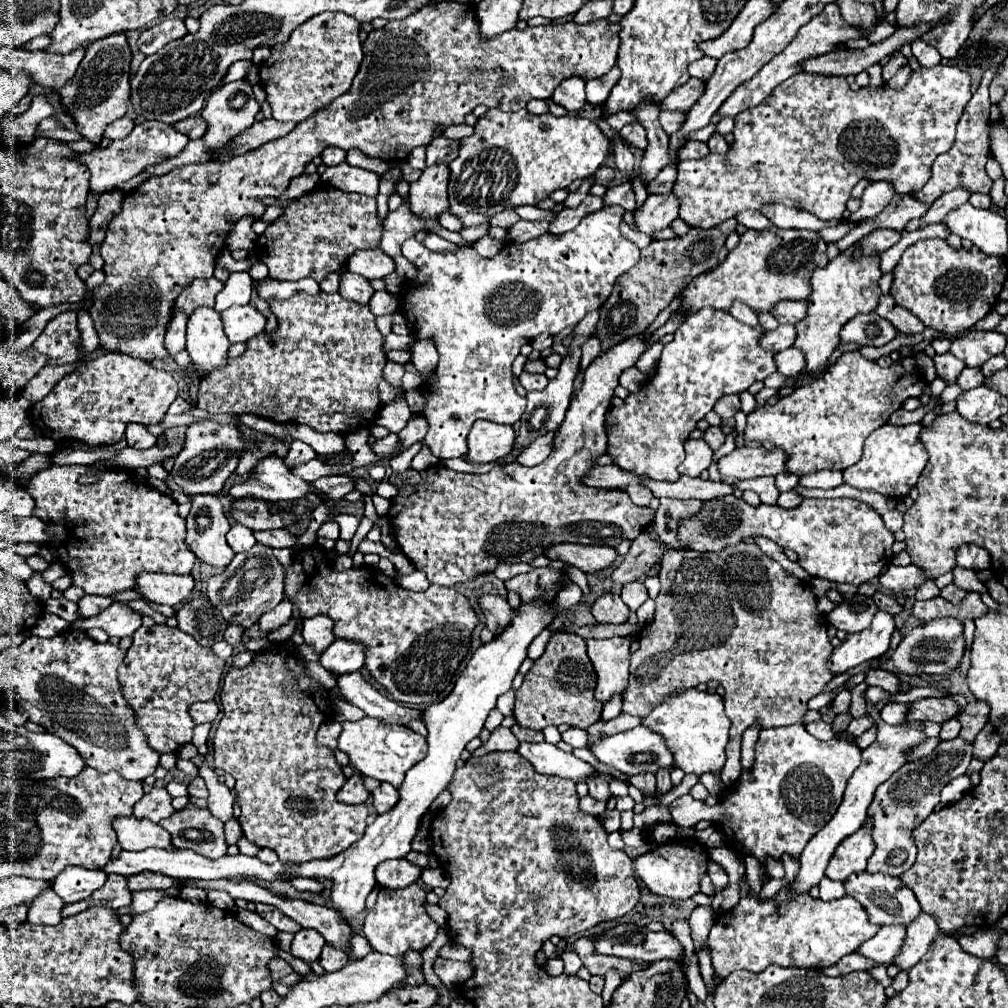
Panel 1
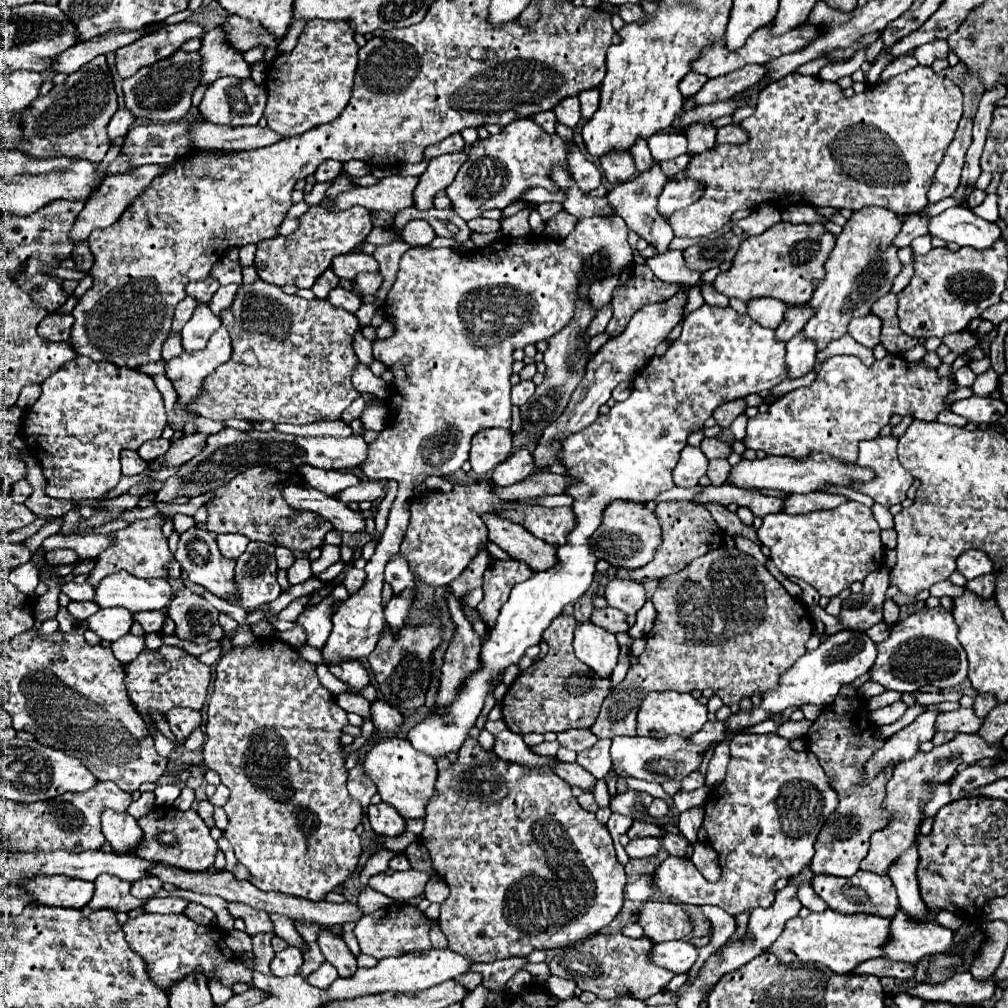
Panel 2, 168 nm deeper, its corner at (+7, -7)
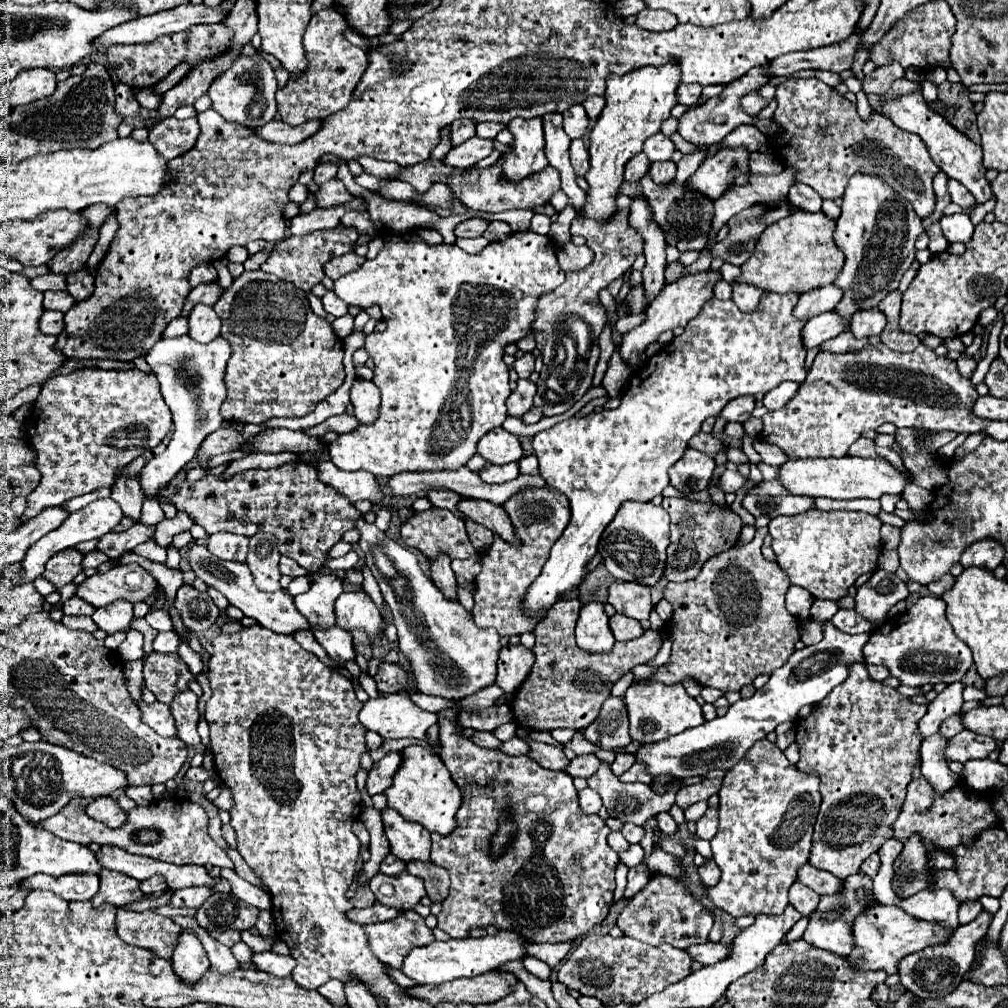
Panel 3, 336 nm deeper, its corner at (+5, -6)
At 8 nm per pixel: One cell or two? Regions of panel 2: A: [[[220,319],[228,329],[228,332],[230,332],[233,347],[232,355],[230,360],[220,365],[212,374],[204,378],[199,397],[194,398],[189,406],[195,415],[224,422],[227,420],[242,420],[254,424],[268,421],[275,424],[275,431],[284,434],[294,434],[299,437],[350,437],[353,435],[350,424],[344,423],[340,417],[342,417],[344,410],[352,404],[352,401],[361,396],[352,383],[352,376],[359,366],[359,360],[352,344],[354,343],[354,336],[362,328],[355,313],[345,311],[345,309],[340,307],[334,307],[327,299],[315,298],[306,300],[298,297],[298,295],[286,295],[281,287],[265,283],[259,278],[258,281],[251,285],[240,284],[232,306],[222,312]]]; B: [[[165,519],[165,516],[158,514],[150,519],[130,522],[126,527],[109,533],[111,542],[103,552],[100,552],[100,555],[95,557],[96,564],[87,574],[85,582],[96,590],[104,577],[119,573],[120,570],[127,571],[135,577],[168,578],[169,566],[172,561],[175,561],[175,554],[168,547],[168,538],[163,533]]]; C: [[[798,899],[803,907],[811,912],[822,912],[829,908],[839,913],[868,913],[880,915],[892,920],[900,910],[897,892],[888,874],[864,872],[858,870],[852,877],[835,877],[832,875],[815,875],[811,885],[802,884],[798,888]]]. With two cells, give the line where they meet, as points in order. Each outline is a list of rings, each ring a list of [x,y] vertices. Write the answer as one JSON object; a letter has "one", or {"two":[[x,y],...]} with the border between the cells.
{"A":{"two":[[340,420],[320,420],[305,424],[292,424],[288,422],[275,424]]},"B":"one","C":{"two":[[811,885],[811,888],[828,907]]}}

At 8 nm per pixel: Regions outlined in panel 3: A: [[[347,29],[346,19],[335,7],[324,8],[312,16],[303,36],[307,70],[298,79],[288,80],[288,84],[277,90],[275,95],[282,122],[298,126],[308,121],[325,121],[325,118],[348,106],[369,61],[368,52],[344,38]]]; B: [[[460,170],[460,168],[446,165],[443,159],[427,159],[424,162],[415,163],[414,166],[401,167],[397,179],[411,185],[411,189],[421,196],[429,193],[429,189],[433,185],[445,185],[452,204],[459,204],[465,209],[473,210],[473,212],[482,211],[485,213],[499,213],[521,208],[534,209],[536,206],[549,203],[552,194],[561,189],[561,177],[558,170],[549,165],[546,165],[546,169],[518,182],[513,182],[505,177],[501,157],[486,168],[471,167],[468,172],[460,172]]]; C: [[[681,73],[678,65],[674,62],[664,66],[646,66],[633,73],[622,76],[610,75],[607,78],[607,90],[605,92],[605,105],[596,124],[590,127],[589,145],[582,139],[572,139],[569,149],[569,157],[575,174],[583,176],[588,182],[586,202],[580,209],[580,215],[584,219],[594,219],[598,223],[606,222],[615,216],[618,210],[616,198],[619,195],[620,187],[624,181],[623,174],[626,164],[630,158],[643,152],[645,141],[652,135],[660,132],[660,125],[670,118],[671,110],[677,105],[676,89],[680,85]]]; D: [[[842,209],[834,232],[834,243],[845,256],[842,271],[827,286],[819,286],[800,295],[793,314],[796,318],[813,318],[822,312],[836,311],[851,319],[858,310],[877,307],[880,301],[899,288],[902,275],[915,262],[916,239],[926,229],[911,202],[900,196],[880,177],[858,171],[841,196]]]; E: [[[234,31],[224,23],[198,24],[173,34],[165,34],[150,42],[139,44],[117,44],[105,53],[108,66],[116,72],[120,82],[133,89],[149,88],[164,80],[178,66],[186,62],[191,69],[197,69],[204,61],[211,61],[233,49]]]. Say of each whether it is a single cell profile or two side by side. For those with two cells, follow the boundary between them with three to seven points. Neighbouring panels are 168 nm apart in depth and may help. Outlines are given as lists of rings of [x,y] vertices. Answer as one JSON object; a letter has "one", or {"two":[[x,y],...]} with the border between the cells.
{"A":"one","B":"one","C":{"two":[[588,146],[590,167],[584,176]]},"D":{"two":[[832,283],[835,283],[843,292],[840,301],[834,309]]},"E":"one"}

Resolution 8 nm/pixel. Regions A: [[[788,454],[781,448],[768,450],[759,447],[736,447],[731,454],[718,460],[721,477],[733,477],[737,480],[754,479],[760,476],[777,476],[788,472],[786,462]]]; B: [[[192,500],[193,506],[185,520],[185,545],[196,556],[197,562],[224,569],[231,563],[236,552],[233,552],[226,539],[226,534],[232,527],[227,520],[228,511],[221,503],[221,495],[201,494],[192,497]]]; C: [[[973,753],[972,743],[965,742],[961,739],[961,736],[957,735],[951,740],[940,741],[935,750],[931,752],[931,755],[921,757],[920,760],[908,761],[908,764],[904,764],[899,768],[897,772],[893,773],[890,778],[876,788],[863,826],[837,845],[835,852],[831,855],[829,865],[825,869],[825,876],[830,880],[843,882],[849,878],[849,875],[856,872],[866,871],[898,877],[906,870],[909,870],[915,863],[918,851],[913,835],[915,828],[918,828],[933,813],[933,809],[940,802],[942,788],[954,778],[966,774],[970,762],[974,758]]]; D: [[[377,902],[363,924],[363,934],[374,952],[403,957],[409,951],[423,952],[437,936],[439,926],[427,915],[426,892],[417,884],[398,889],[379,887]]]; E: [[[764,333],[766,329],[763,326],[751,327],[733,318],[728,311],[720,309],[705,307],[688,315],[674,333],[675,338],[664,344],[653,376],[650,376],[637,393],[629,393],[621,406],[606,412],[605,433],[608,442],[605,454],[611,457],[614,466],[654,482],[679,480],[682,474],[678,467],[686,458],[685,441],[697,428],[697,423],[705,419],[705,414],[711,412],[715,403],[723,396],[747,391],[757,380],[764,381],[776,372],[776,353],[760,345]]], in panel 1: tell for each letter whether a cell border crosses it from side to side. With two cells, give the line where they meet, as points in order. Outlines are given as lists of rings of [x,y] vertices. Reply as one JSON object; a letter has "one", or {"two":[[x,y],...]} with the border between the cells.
{"A":"one","B":"one","C":{"two":[[868,815],[871,817],[871,835],[874,842],[874,850],[868,858],[866,870]]},"D":"one","E":"one"}

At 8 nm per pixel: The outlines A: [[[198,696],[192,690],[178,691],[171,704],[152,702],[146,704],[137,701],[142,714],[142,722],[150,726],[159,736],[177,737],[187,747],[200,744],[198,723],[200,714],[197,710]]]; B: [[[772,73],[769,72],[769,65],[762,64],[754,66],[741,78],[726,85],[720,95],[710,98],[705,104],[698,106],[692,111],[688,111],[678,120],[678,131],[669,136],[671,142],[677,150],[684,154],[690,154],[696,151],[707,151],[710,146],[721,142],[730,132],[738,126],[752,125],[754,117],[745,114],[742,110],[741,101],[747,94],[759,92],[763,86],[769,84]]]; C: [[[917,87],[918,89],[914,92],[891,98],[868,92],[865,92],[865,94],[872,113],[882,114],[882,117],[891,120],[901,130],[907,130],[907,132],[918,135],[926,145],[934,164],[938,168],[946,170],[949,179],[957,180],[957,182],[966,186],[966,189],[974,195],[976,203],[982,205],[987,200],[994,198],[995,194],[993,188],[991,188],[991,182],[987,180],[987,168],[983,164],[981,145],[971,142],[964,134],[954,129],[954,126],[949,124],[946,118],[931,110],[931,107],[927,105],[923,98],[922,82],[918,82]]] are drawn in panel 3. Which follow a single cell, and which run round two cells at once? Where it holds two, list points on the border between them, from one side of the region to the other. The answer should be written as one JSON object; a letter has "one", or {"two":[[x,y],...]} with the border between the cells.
{"A":{"two":[[170,705],[168,709],[174,721],[175,736]]},"B":{"two":[[677,131],[690,143],[701,146],[706,145],[708,147]]},"C":"one"}

